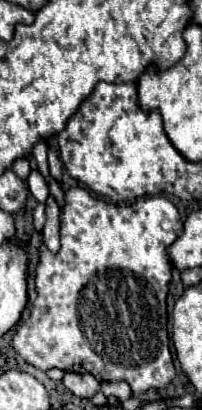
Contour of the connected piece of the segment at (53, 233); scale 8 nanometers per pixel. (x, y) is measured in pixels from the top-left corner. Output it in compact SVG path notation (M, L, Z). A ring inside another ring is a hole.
M52 196L46 200L46 226L42 232L44 232L46 248L50 252L58 252L60 250L60 210Z

